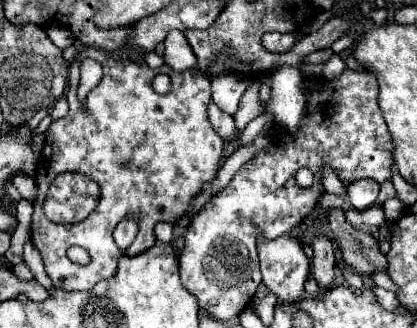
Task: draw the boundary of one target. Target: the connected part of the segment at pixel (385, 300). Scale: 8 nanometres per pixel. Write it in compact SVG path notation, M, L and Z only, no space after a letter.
M374 287L372 291L374 291L376 297L380 299L380 305L382 305L382 307L388 307L388 309L392 311L392 309L396 309L396 307L400 305L400 303L396 301L396 295L394 295L392 291L386 291L386 289L382 289L382 287Z

